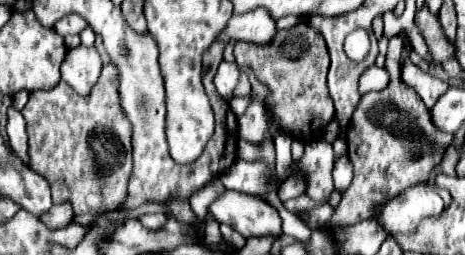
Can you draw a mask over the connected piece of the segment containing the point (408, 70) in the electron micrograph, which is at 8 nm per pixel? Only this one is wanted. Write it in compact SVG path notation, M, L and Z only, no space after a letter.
M409 59L405 61L405 67L403 67L403 81L417 91L417 95L421 97L421 101L425 103L427 109L433 109L437 99L443 93L447 93L447 89L449 89L449 83L425 73L425 71L421 71Z

